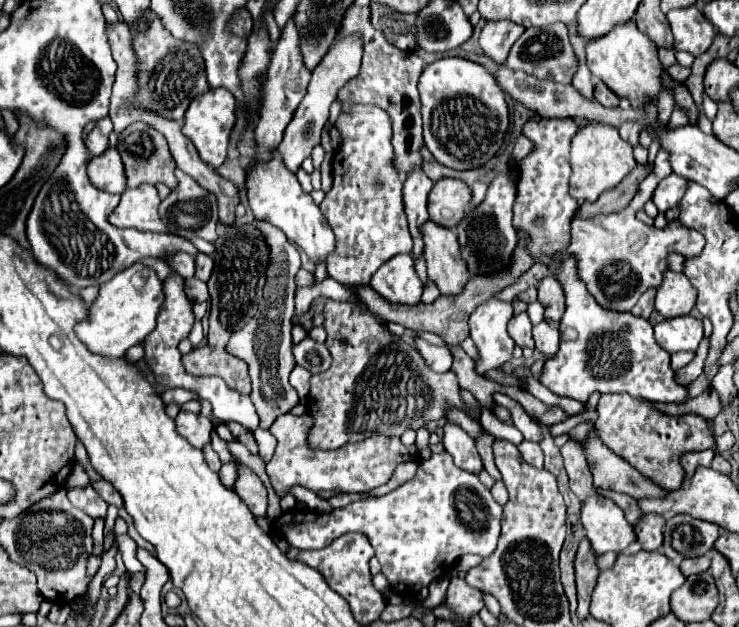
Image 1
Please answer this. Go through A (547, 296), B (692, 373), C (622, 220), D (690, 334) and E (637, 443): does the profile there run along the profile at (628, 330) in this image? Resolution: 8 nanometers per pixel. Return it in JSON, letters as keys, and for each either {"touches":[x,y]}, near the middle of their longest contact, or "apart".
{"A":{"touches":[564,296]},"B":{"touches":[677,381]},"C":{"touches":[588,290]},"D":{"touches":[658,343]},"E":{"touches":[628,394]}}

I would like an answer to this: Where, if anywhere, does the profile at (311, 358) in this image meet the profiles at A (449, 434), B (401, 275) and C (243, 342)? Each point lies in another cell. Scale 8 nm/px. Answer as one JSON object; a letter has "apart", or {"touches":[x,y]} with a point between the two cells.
{"A":"apart","B":"apart","C":{"touches":[293,354]}}

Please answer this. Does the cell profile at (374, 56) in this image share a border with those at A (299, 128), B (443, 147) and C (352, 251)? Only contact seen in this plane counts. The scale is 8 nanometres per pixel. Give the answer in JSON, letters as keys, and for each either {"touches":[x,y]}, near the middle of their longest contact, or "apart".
{"A":{"touches":[361,59]},"B":{"touches":[421,106]},"C":{"touches":[390,126]}}

